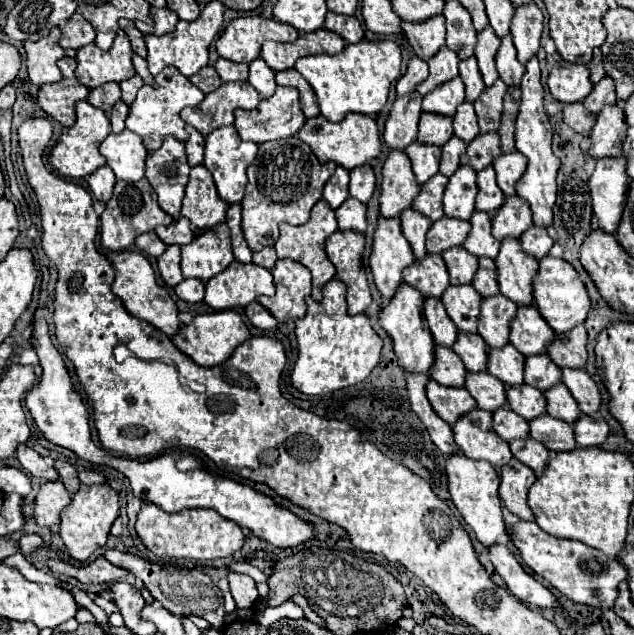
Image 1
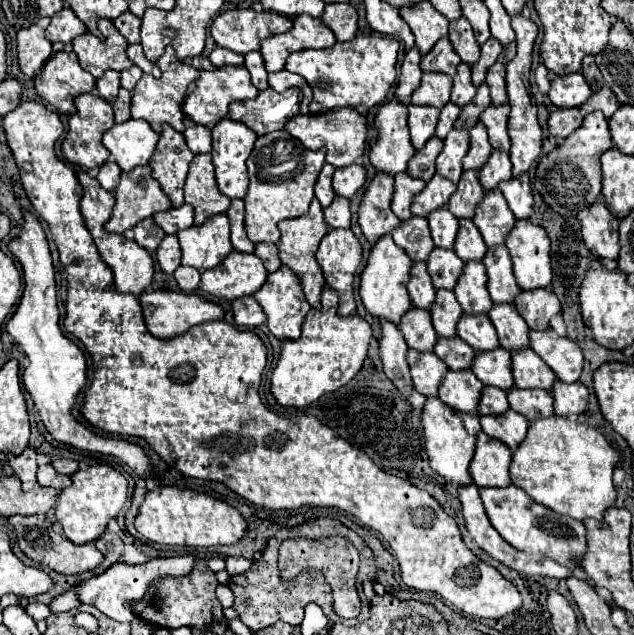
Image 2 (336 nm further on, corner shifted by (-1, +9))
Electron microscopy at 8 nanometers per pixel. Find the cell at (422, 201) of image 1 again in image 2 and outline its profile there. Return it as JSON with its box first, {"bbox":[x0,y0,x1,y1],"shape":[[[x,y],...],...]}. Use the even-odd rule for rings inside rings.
{"bbox":[407,135,443,181],"shape":[[[433,135],[433,137],[425,143],[423,151],[417,151],[417,153],[411,157],[411,163],[409,163],[407,173],[409,173],[411,177],[419,177],[419,179],[429,181],[429,179],[435,175],[435,159],[437,159],[437,155],[439,155],[441,149],[443,149],[443,141],[441,141],[437,135]]]}

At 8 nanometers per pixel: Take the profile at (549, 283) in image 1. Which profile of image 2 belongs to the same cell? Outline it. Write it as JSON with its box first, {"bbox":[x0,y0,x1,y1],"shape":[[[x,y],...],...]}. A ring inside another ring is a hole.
{"bbox":[505,219,553,289],"shape":[[[517,219],[513,231],[509,231],[505,239],[505,247],[509,249],[513,273],[521,289],[549,287],[553,273],[549,257],[549,237],[543,227],[527,219]]]}

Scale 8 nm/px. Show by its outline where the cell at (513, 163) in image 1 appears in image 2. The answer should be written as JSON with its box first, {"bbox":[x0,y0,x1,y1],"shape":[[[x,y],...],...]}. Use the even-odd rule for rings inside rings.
{"bbox":[479,103,509,151],"shape":[[[503,103],[499,107],[487,107],[483,115],[479,117],[489,133],[489,143],[493,149],[509,151],[509,135],[507,135],[507,117],[509,117],[509,105]]]}

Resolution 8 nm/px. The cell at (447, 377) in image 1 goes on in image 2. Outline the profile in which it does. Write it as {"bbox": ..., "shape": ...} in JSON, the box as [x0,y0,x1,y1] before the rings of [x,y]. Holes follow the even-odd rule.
{"bbox":[399,305,437,351],"shape":[[[411,305],[411,311],[407,311],[407,315],[403,315],[403,323],[399,323],[399,331],[403,333],[411,349],[433,351],[437,335],[435,335],[429,311],[423,311]]]}

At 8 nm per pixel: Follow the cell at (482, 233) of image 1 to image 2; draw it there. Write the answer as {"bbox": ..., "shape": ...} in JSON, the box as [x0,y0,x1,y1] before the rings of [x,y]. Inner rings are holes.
{"bbox":[447,171,483,219],"shape":[[[463,171],[459,183],[457,183],[457,191],[455,195],[451,195],[447,209],[455,215],[455,217],[467,217],[471,219],[475,215],[475,207],[477,203],[483,199],[483,187],[479,183],[477,171]]]}

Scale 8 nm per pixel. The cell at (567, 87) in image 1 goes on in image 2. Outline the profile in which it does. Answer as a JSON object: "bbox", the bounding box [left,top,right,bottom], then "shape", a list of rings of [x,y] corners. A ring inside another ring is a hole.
{"bbox":[549,73,591,109],"shape":[[[571,73],[565,77],[553,77],[549,101],[561,109],[573,109],[591,97],[591,89],[581,73]]]}

